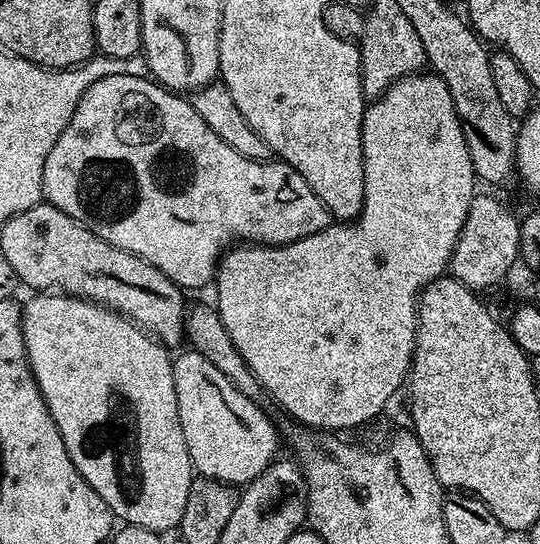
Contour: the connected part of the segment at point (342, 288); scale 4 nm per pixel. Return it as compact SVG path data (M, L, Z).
M415 73L415 74L413 74L413 75L406 75L406 76L404 76L404 78L403 78L403 79L398 79L398 80L396 80L396 81L395 81L395 83L394 83L394 84L392 84L392 85L391 85L391 87L389 87L389 88L388 88L388 90L386 90L386 94L385 94L385 95L383 95L383 96L382 96L382 98L380 98L380 99L375 99L375 100L373 100L373 102L371 102L371 103L370 103L370 104L369 104L369 106L367 106L367 108L366 108L366 112L365 112L365 113L364 113L364 117L363 117L363 118L362 118L362 130L363 130L363 132L364 132L364 154L365 154L365 157L366 157L366 172L365 172L365 173L364 173L364 205L363 205L363 206L362 206L362 213L361 213L361 215L359 215L359 216L358 216L358 218L357 218L357 220L356 220L356 222L355 222L355 223L354 223L354 224L353 224L353 225L351 225L351 224L350 224L350 223L349 223L349 222L346 222L346 221L338 221L338 222L335 222L335 223L334 223L334 224L333 224L333 225L331 225L331 226L329 226L329 227L326 227L326 228L325 228L325 229L324 229L324 230L323 230L323 231L321 231L321 232L320 232L320 233L312 233L312 234L311 234L311 235L309 235L309 236L308 236L308 237L304 237L304 238L303 238L303 239L297 239L297 240L296 240L296 241L292 241L292 242L291 242L291 243L286 243L286 244L285 244L285 245L284 245L284 246L282 246L282 247L267 247L267 246L265 246L265 245L234 245L234 246L231 246L231 247L230 247L230 248L229 248L229 250L227 250L227 251L226 251L226 252L225 252L225 254L223 254L223 256L222 256L222 258L221 258L221 260L220 260L220 262L219 262L219 264L218 264L218 269L217 269L217 272L216 272L216 284L217 284L217 283L218 283L218 303L217 303L217 302L216 302L216 310L217 310L217 312L218 312L218 316L219 316L219 317L220 317L220 321L221 321L221 322L222 322L222 324L223 324L223 325L224 325L224 329L228 329L228 337L232 337L232 345L236 345L236 349L237 349L237 350L238 350L238 352L239 352L239 353L240 353L240 357L244 357L244 361L245 361L245 362L246 362L246 364L247 364L247 365L248 365L248 369L252 369L252 373L253 373L253 374L254 374L254 376L255 376L255 377L256 377L256 381L257 381L257 382L258 382L258 383L259 383L259 384L260 384L260 385L261 385L261 387L262 387L262 389L263 389L263 392L265 392L265 394L266 394L266 395L267 395L267 396L268 396L268 395L269 395L269 394L270 394L270 395L271 395L271 397L272 397L272 398L274 398L274 399L275 399L275 401L276 401L276 402L278 402L278 403L279 403L279 405L280 405L280 406L282 406L282 407L283 407L283 409L284 409L284 410L286 410L286 411L287 411L287 413L288 413L288 414L290 414L290 415L291 415L291 417L292 417L292 418L294 418L294 419L295 419L295 420L294 420L294 421L293 421L293 422L294 422L294 423L295 423L295 424L298 424L298 425L301 425L301 426L303 426L303 427L313 427L313 428L314 428L314 430L316 430L316 431L325 431L325 432L327 432L327 433L346 433L346 432L342 432L342 431L346 431L346 430L348 430L348 429L349 429L349 427L358 427L358 426L360 426L360 425L361 425L361 423L366 423L366 422L368 422L368 421L369 421L369 419L374 419L374 418L376 418L376 417L377 417L377 415L378 415L378 414L380 414L380 413L381 413L381 411L382 411L382 410L384 410L384 409L385 409L385 407L386 407L386 406L388 406L388 405L389 405L389 403L390 403L390 398L392 398L392 397L393 397L393 395L394 395L394 394L396 394L396 393L397 393L397 391L398 391L398 390L400 390L400 389L401 389L401 387L402 387L402 390L403 390L403 387L404 387L404 384L405 384L405 383L406 383L406 382L407 382L407 379L408 379L408 376L409 376L409 373L410 373L410 360L411 360L411 359L413 359L413 358L414 358L414 338L415 338L415 337L416 337L416 325L417 325L417 324L418 324L418 296L419 296L419 295L421 295L421 294L422 294L422 291L423 291L423 290L424 290L424 288L426 288L426 286L428 286L428 284L430 284L430 283L431 283L431 282L432 282L432 281L436 281L436 280L437 280L437 279L440 279L440 278L443 278L443 276L445 276L445 275L446 275L446 274L447 274L447 271L448 271L448 268L449 268L449 265L450 265L450 258L451 258L451 257L452 257L452 255L453 255L453 247L454 247L454 246L455 246L455 245L456 245L456 243L457 243L457 238L458 238L458 237L460 237L460 233L461 233L461 229L462 229L462 227L464 227L464 223L465 223L465 218L466 218L466 217L468 217L468 211L469 211L469 206L470 206L470 205L472 205L472 201L473 201L473 199L474 199L474 197L475 197L475 194L476 194L476 188L474 188L474 183L475 183L475 184L476 184L476 176L475 176L475 174L474 174L474 166L473 166L473 165L472 165L472 157L471 157L471 156L470 156L470 154L469 154L469 153L468 153L468 145L467 145L467 144L466 144L466 142L465 142L465 141L464 141L464 133L463 133L463 132L462 132L462 122L461 122L461 121L460 121L460 117L459 117L459 116L458 116L458 114L457 114L457 113L456 113L456 105L452 105L452 93L448 93L448 85L444 85L444 81L443 81L443 80L442 80L442 78L440 78L440 77L439 77L439 75L436 75L436 74L433 74L433 73Z

